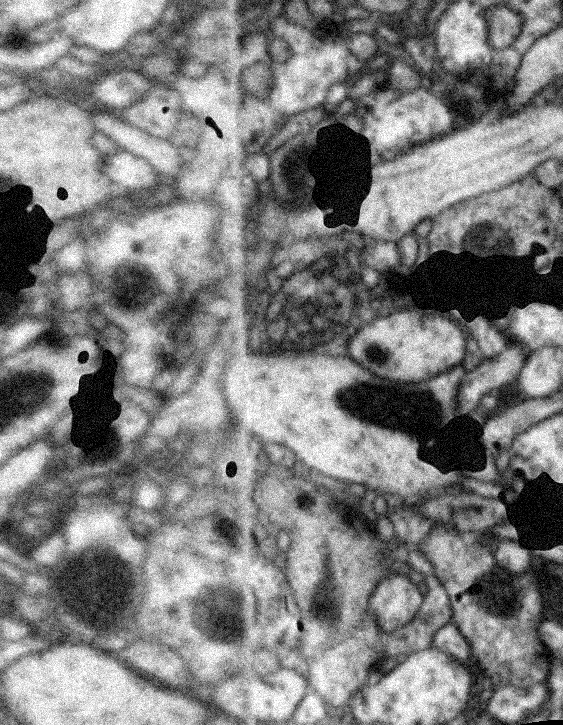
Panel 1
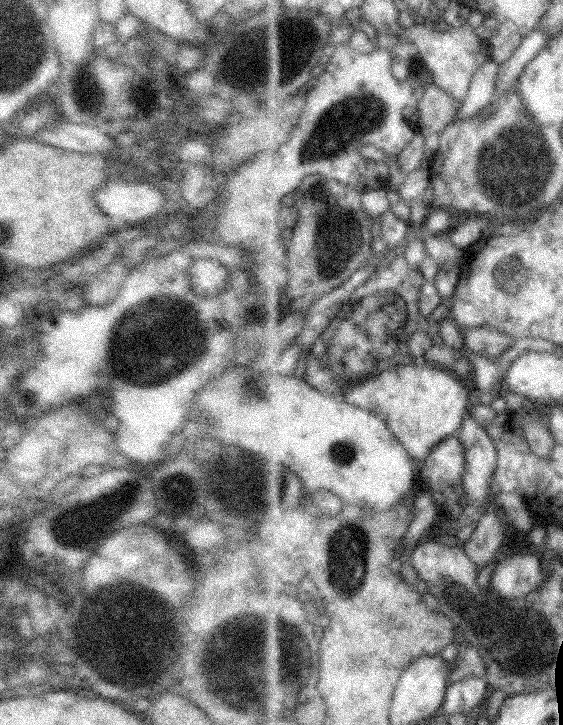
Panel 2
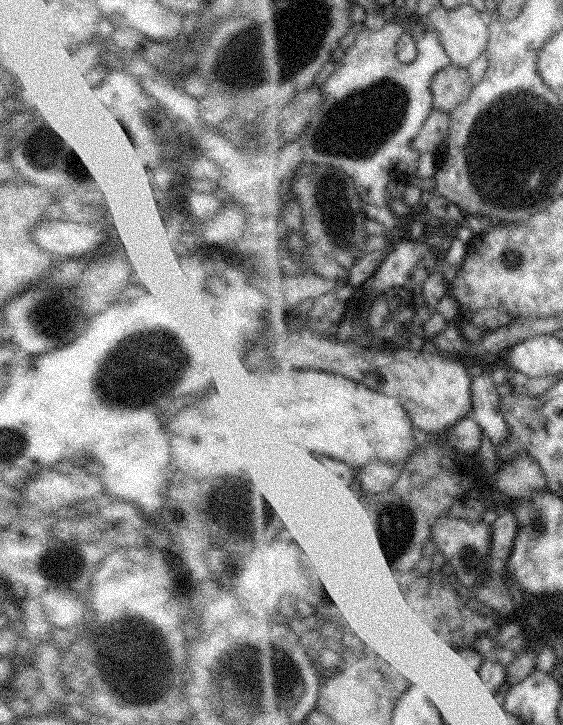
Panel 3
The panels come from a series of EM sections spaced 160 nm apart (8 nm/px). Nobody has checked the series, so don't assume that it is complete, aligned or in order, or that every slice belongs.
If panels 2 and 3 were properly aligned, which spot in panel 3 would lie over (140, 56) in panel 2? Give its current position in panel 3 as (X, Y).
(132, 67)

